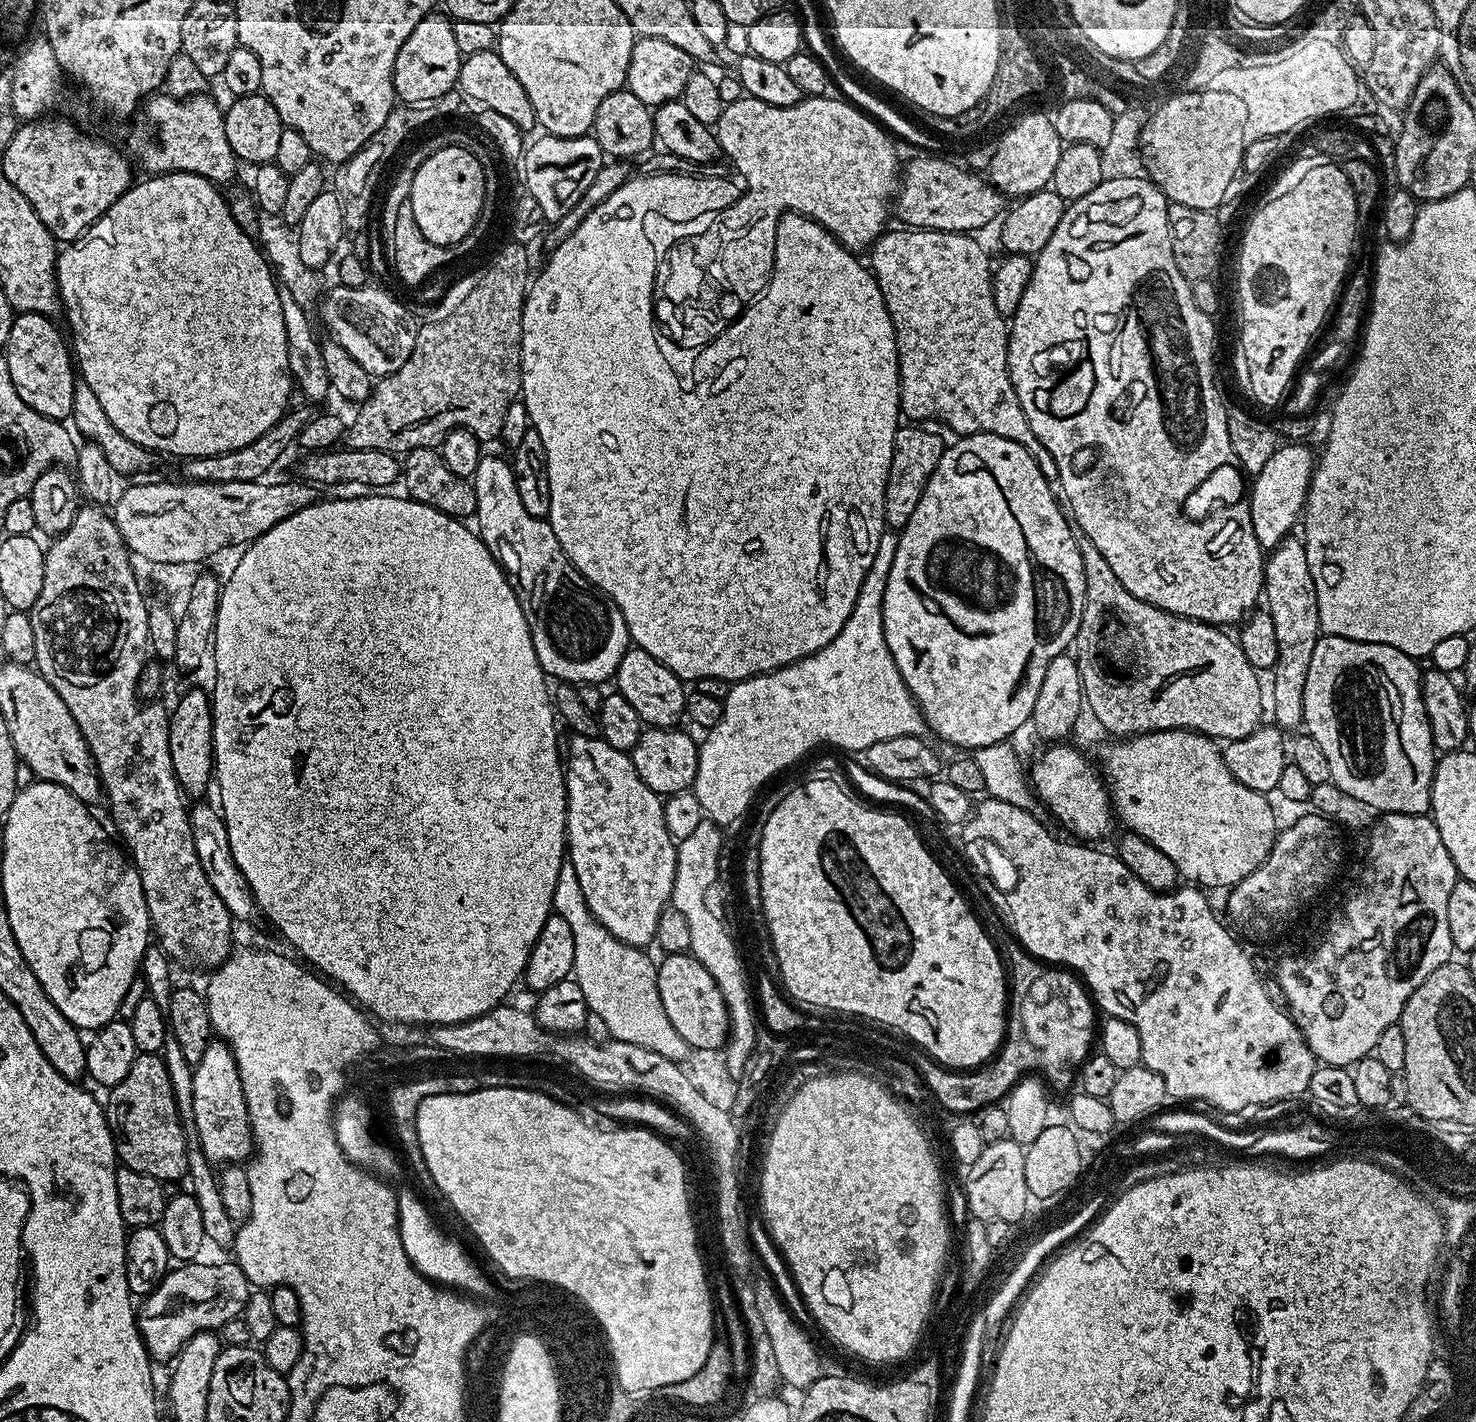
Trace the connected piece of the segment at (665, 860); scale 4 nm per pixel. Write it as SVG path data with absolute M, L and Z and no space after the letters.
M569 735L567 744L566 740L566 767L564 769L564 781L566 782L566 794L568 795L568 805L566 806L566 860L567 863L574 866L574 874L578 874L578 886L582 886L582 896L586 898L586 906L590 914L614 938L618 938L624 944L629 944L635 948L647 949L656 939L658 930L658 920L664 913L664 909L669 907L674 890L674 870L676 869L676 846L677 841L673 840L670 830L666 830L666 818L664 817L664 800L642 778L638 778L638 770L634 770L634 762L629 753L622 750L614 750L599 736L577 736Z

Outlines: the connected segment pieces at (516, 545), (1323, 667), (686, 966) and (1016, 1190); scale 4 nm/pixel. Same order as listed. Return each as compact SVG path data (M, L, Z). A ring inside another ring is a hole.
M481 455L477 470L470 479L476 495L475 531L480 541L491 550L492 557L504 569L522 606L522 614L526 614L530 638L534 642L534 654L538 654L538 662L545 676L573 686L603 685L604 680L611 681L630 647L628 627L618 606L599 588L592 587L585 576L581 576L579 570L573 566L570 558L566 558L547 519L526 514L526 506L522 506L522 498L518 498L518 486L514 482L512 465L505 457L503 460L500 456Z
M1321 635L1320 641L1314 646L1314 654L1310 658L1310 670L1306 670L1306 686L1304 700L1304 721L1303 727L1307 735L1318 742L1318 747L1326 753L1326 762L1330 762L1331 783L1337 786L1348 795L1349 801L1365 804L1368 808L1377 808L1377 813L1393 812L1394 814L1414 814L1423 816L1432 807L1432 779L1436 769L1438 753L1432 744L1430 734L1430 722L1426 718L1426 706L1422 702L1420 693L1420 678L1422 668L1419 668L1417 661L1411 656L1402 654L1394 646L1375 644L1374 642L1358 642L1341 636Z
M673 952L663 959L656 970L656 981L658 994L662 998L662 1010L666 1010L670 1026L682 1034L689 1049L695 1045L720 1044L724 1039L726 1017L720 1003L722 990L718 990L718 982L710 978L710 970L706 970L706 966L702 966L702 962L695 960L688 952Z
M999 1140L985 1144L978 1162L966 1169L968 1177L964 1180L964 1196L968 1199L968 1208L973 1217L990 1222L1008 1222L1019 1225L1019 1220L1028 1212L1028 1187L1026 1186L1025 1145L1013 1140Z

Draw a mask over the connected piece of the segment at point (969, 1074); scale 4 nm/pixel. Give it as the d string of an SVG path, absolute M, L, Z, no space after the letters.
M1012 948L1012 964L1016 964L1016 980L1020 980L1020 988L1024 988L1024 1008L1020 1008L1020 1012L1024 1012L1024 1040L1016 1044L1016 1012L1008 1008L1004 1043L989 1063L971 1070L949 1070L935 1062L927 1063L924 1073L927 1073L928 1083L935 1088L936 1095L949 1108L965 1109L968 1113L975 1114L986 1106L1000 1104L1008 1091L1021 1080L1022 1074L1035 1074L1047 1081L1053 1089L1068 1088L1071 1084L1073 1087L1079 1068L1093 1051L1098 1012L1087 987L1071 971L1063 967L1049 966L1037 960L1035 956L1024 960L1023 948Z

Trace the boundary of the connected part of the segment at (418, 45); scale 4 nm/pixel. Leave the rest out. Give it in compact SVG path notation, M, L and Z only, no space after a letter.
M430 14L414 26L410 38L402 42L398 58L394 58L394 90L397 101L405 105L428 105L457 87L460 79L461 55L452 20L447 15Z

